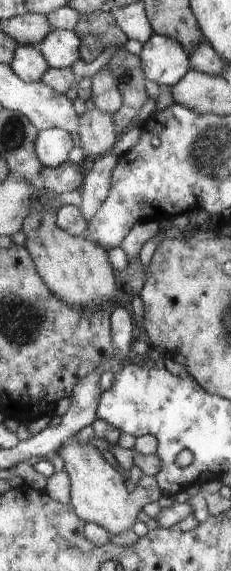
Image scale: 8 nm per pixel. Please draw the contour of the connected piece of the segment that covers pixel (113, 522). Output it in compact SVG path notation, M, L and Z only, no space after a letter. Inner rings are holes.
M91 426L82 428L74 437L71 437L65 444L64 449L58 452L63 461L64 469L69 475L71 481L71 506L73 510L80 516L81 520L86 523L93 523L104 527L105 530L111 535L111 537L118 534L128 532L134 526L138 519L138 514L143 510L143 507L147 503L158 501L161 496L160 486L154 477L143 475L138 482L138 486L135 490L128 490L126 488L126 478L112 467L109 463L102 459L101 450L98 447L98 442L94 438L94 434Z

